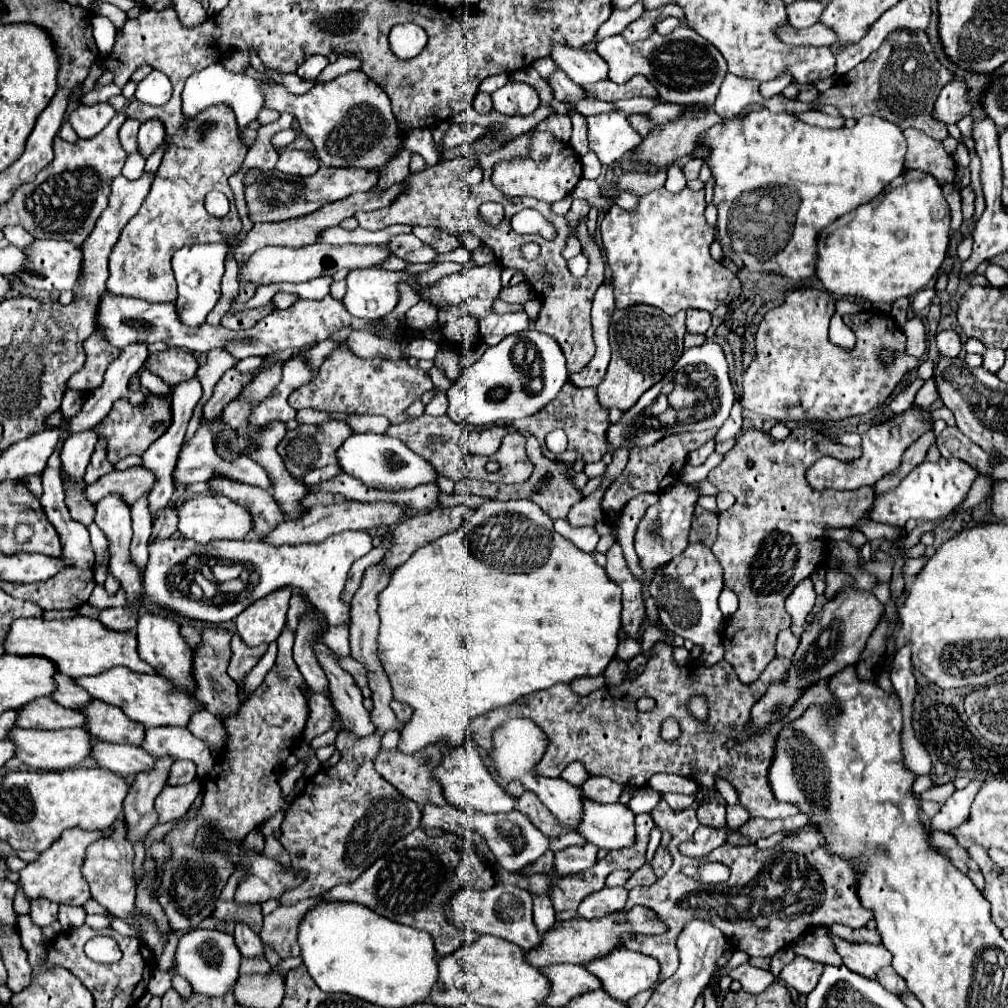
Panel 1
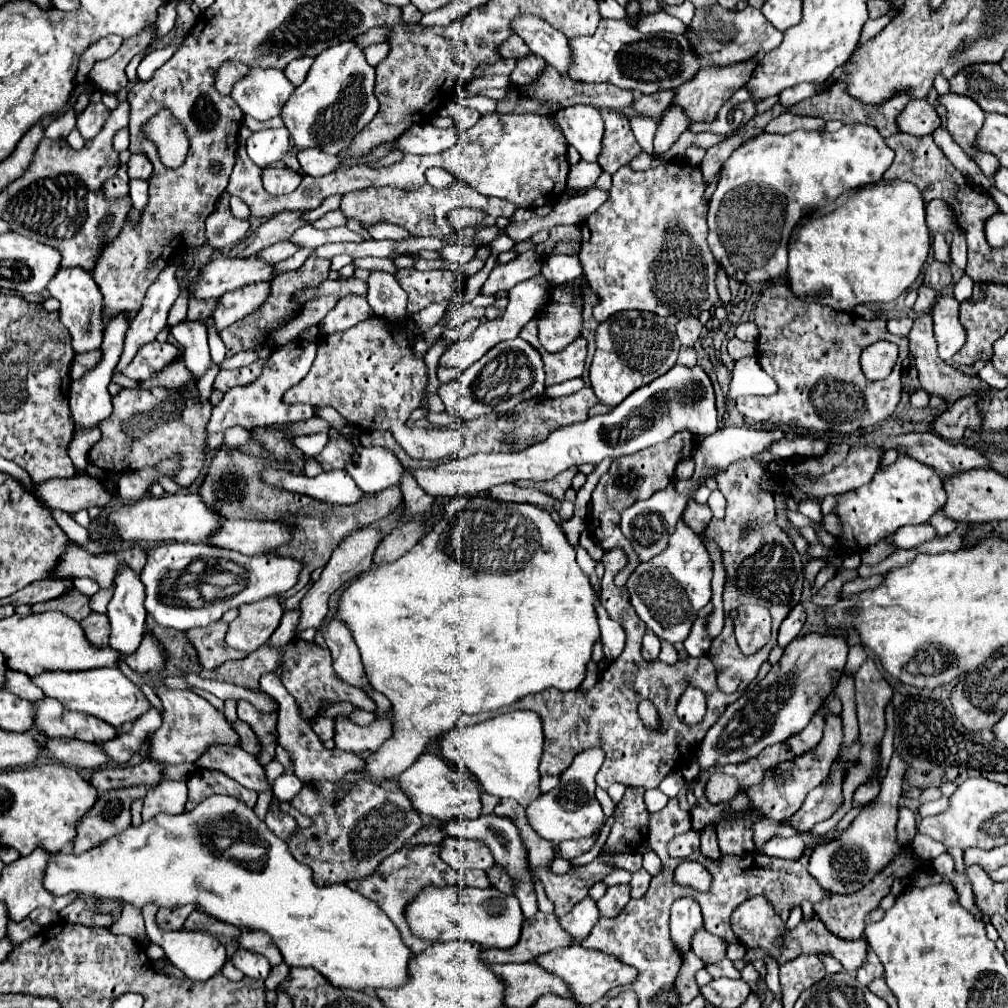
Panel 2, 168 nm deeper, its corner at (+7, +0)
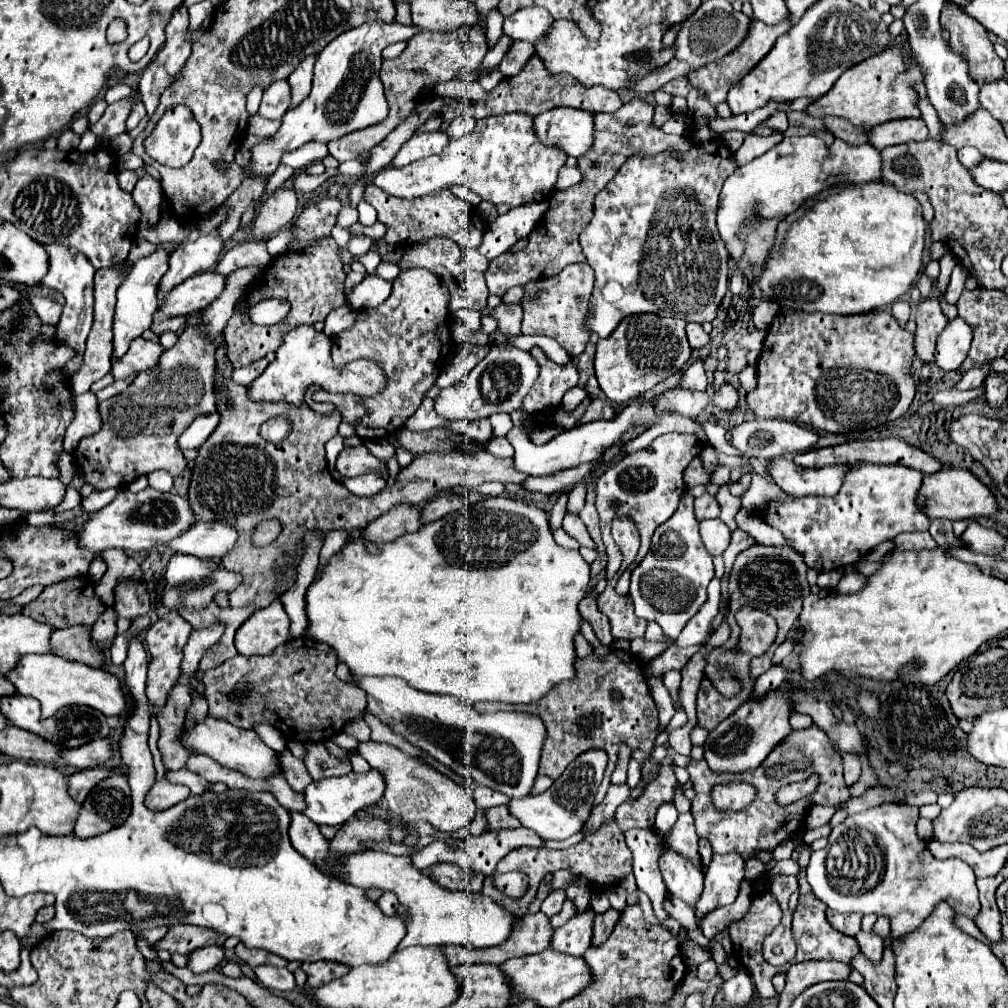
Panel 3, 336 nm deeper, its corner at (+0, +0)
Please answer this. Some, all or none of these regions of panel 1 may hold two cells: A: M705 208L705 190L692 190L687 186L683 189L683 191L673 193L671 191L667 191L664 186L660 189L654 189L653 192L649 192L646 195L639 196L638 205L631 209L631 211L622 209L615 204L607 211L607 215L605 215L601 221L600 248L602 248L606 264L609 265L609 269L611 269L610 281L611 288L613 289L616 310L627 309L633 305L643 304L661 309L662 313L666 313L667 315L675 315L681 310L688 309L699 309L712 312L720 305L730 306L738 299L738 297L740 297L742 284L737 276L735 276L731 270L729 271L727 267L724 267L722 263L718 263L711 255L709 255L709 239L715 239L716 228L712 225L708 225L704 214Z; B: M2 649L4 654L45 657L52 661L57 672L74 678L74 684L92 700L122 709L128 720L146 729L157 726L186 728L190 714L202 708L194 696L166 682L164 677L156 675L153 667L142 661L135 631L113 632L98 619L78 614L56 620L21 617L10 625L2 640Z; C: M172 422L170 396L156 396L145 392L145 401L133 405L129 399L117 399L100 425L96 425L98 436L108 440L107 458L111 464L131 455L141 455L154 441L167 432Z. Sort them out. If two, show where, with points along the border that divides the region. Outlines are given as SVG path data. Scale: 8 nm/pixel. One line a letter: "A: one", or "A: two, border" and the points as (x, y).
A: one
B: two, border (155, 674), (137, 672), (118, 665), (91, 675), (78, 676), (74, 679)
C: one

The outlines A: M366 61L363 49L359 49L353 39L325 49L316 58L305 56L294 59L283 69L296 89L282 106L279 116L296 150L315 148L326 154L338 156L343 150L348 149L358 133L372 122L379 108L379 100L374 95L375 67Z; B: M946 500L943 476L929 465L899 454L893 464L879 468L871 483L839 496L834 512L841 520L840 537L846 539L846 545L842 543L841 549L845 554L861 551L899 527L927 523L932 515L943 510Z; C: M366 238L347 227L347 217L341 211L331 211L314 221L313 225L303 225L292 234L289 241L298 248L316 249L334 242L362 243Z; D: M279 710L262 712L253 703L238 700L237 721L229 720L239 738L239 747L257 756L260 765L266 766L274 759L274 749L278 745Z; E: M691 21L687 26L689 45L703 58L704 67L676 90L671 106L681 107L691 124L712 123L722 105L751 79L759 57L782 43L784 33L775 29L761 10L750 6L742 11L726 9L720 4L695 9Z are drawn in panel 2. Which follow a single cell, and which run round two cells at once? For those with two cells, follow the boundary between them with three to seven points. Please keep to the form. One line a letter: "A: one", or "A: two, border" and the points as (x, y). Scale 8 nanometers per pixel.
A: two, border (314, 58), (305, 79), (296, 87)
B: one
C: two, border (312, 225), (318, 229), (346, 226)
D: two, border (237, 720), (245, 722), (251, 728), (257, 739), (257, 755)
E: two, border (758, 57), (753, 56), (734, 64), (707, 65), (704, 67)

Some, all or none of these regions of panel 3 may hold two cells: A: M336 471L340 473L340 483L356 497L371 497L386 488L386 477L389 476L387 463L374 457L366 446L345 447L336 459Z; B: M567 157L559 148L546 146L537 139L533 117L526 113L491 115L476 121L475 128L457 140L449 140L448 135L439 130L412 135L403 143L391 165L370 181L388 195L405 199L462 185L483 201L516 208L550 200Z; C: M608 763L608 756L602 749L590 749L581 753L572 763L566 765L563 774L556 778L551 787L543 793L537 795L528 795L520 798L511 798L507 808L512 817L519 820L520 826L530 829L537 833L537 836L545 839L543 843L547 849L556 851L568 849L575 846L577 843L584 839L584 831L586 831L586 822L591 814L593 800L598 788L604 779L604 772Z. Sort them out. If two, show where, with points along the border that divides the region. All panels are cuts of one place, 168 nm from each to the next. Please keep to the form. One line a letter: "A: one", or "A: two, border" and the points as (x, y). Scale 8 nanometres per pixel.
A: two, border (342, 476), (357, 476), (373, 471), (385, 477)
B: two, border (450, 140), (440, 152), (424, 156), (405, 166), (391, 166)
C: two, border (585, 824), (577, 832), (566, 838), (545, 839)

